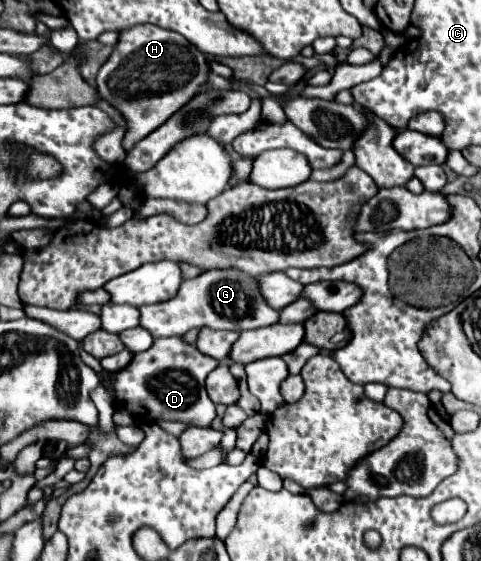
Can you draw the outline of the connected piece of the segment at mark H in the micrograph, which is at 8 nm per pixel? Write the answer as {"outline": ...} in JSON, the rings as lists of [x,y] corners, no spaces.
{"outline":[[[152,23],[120,29],[110,57],[98,69],[96,91],[100,99],[116,107],[126,121],[124,151],[128,153],[140,139],[158,129],[176,109],[186,105],[206,83],[206,73],[208,63],[204,53],[200,53],[200,49],[180,33],[160,29]]]}

